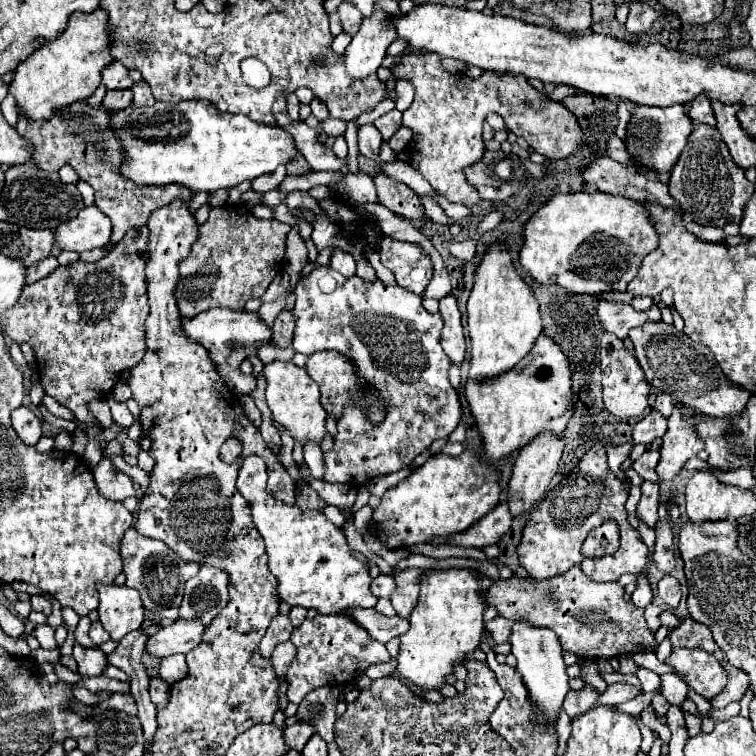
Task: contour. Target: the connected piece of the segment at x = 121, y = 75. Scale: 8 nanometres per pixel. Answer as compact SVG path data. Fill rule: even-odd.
M112 62L102 72L102 84L106 88L110 88L110 90L114 90L114 88L130 88L132 86L132 78L128 76L128 70L122 64Z

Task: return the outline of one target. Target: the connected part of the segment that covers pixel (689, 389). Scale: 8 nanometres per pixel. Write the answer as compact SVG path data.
M662 320L656 324L642 324L640 328L632 328L630 340L634 344L638 364L642 366L646 380L662 392L670 394L676 402L682 402L684 406L700 414L720 418L734 416L744 410L750 392L732 388L728 376L724 376L720 366L716 366L712 352L706 346L690 340L684 332L678 332L672 324L666 324Z

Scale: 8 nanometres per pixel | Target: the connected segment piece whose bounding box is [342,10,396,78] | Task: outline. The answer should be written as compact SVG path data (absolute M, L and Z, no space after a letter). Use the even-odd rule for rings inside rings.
M376 10L372 16L364 18L358 34L342 54L346 72L352 78L366 78L380 68L386 48L396 40L394 28L386 26L388 16L390 14Z

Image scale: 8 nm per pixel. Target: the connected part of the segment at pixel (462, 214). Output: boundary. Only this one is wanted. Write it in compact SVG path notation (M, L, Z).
M440 198L438 200L440 202L440 206L442 206L442 210L452 218L452 220L464 220L464 218L468 218L472 212L470 212L470 208L466 208L466 206L456 206L456 204L450 204L450 202L446 202L444 198Z

